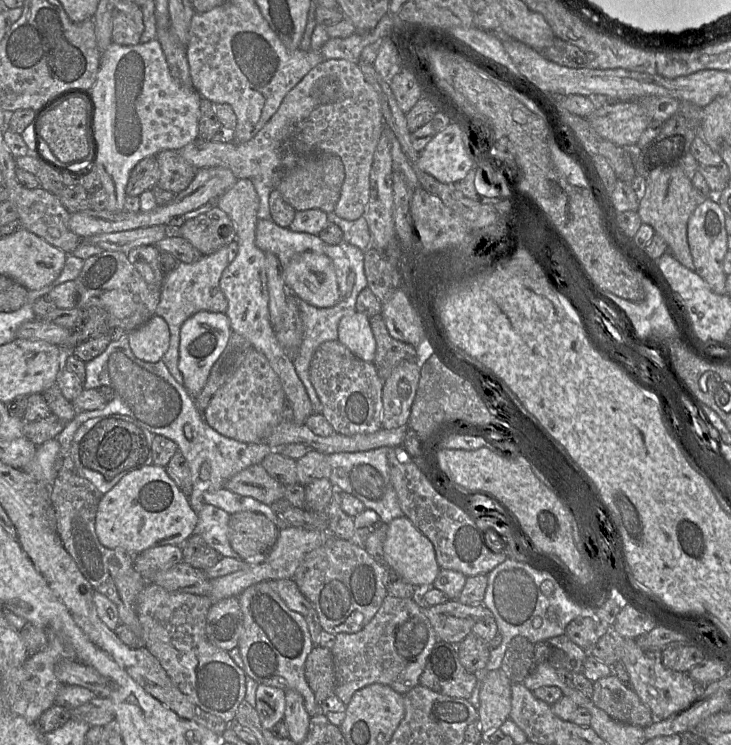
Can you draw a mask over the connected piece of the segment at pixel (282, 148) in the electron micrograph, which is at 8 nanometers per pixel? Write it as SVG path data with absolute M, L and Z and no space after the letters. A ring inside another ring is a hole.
M343 59L324 60L311 69L284 97L276 113L263 128L244 143L218 143L196 139L180 149L179 154L196 170L210 167L229 169L240 179L259 179L274 189L283 176L296 168L303 160L315 154L338 156L344 166L344 181L340 197L333 213L344 220L353 221L363 216L369 201L370 172L373 156L384 130L384 117L378 94L365 80L357 63ZM290 163L294 166L288 168Z

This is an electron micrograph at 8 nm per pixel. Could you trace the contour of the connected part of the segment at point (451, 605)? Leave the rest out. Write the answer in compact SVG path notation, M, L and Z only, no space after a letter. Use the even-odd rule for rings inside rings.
M449 599L443 604L425 607L424 610L438 639L451 644L462 642L482 618L494 617L483 603L469 606L458 599Z

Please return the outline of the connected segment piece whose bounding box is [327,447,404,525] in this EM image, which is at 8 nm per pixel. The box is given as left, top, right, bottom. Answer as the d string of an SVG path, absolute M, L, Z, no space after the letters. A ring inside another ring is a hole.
M380 447L368 451L327 455L331 466L329 480L335 489L358 498L365 508L375 511L386 525L393 519L404 516L391 481L388 449L389 447Z

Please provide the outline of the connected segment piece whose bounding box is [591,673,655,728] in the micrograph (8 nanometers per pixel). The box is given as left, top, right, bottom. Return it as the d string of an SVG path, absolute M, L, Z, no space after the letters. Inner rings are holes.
M614 673L598 679L593 683L593 694L591 700L598 708L604 710L613 719L645 728L654 722L654 716L647 705L645 705L629 683L622 682Z

